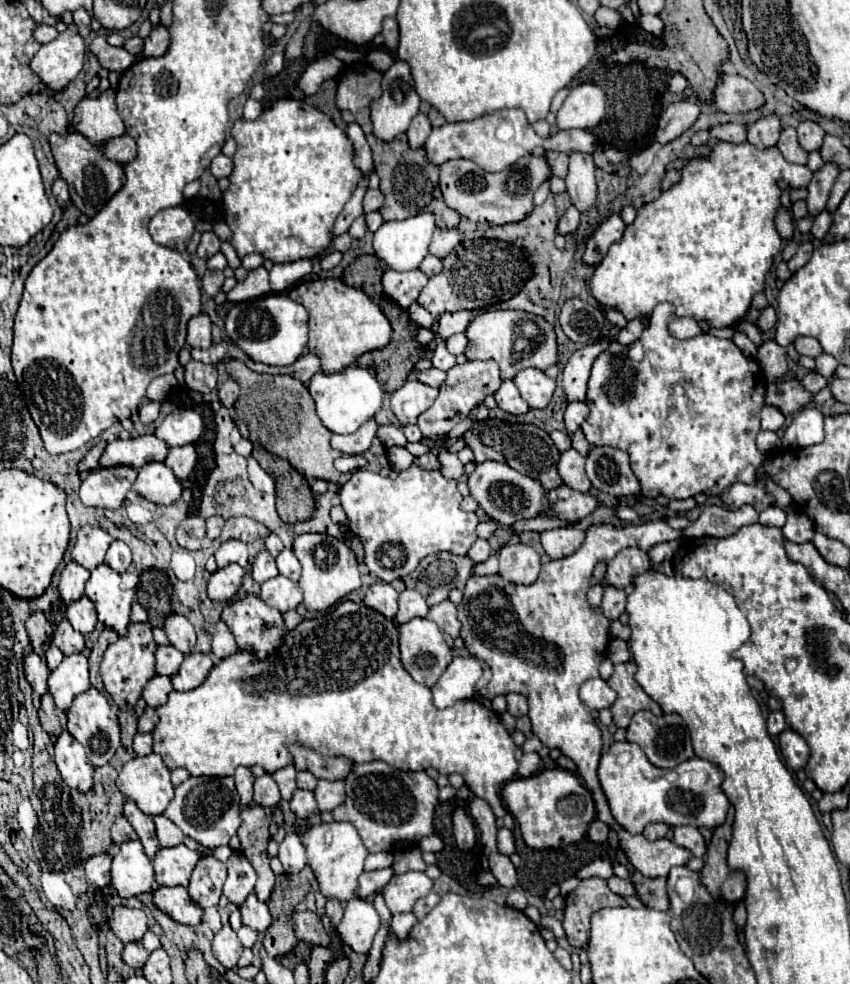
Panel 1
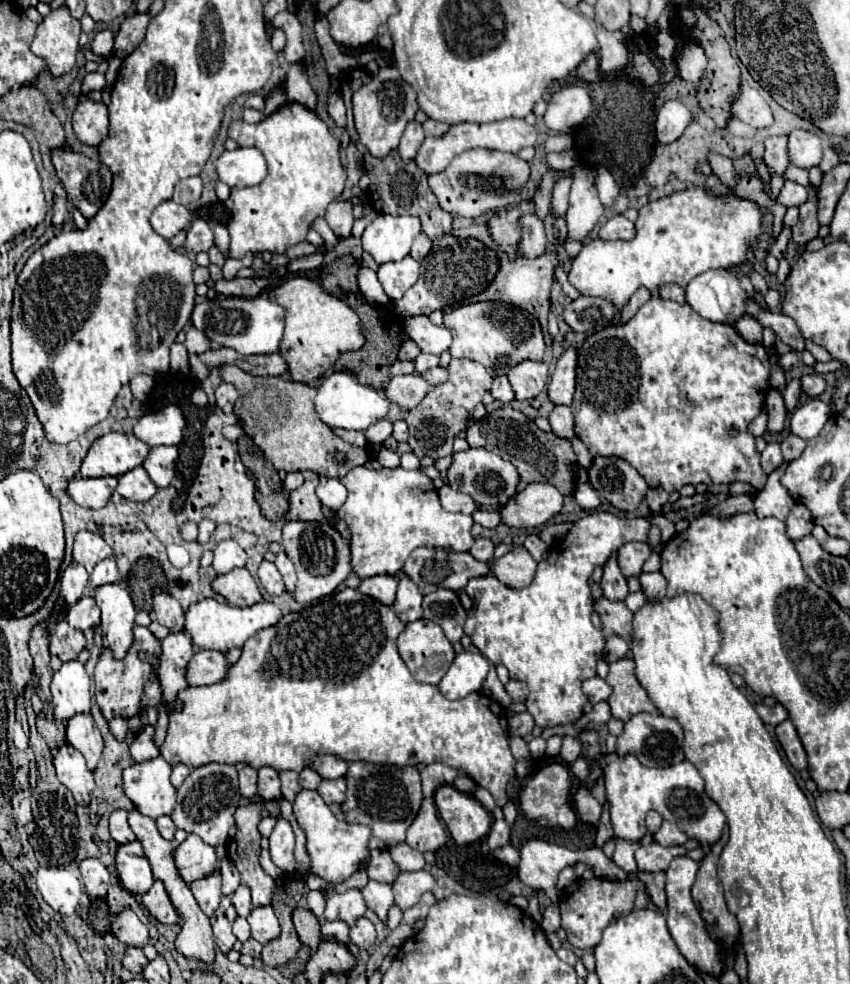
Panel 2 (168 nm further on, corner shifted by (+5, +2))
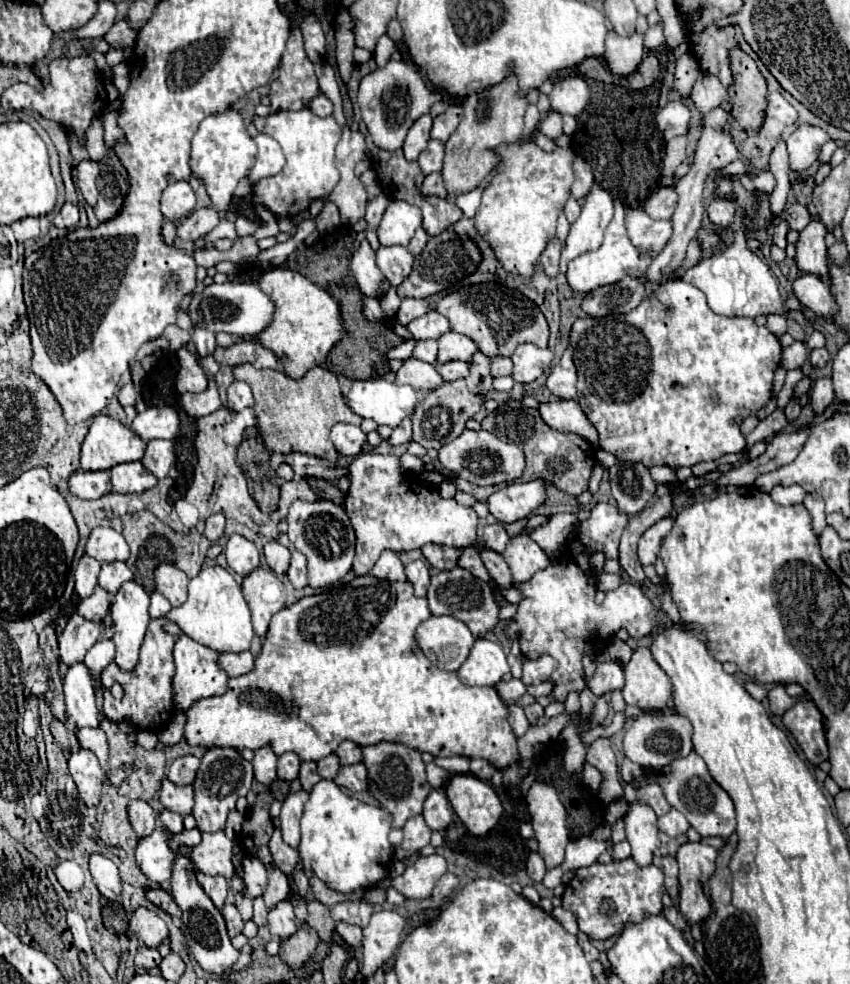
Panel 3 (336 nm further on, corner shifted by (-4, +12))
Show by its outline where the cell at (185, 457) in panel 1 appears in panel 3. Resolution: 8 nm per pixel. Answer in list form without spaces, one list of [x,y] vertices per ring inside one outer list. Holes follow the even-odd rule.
[[[150,441],[146,445],[144,457],[140,459],[140,463],[156,477],[156,479],[164,479],[170,471],[170,467],[174,465],[176,457],[174,457],[174,447],[172,441]]]

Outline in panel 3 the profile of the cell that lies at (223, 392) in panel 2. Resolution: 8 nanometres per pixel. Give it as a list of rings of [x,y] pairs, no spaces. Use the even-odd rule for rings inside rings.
[[[234,381],[228,387],[228,409],[238,413],[238,411],[242,411],[246,407],[252,407],[252,405],[254,405],[254,397],[252,397],[250,385],[246,385],[242,381]]]

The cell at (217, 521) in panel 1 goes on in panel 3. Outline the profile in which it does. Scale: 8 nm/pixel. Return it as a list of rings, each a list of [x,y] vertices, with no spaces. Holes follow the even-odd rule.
[[[216,513],[216,515],[210,515],[206,519],[206,529],[204,529],[204,535],[210,539],[210,541],[218,541],[222,535],[224,535],[224,515]]]

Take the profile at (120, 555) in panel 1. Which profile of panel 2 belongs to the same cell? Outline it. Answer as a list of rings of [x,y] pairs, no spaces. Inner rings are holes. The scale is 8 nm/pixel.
[[[111,555],[109,559],[103,559],[101,563],[97,563],[97,567],[93,569],[91,577],[89,577],[89,587],[97,589],[105,583],[117,583],[119,581],[119,573],[117,573],[117,561]]]

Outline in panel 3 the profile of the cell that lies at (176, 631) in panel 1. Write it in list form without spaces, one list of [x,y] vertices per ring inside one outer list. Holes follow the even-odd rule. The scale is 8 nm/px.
[[[160,563],[154,569],[156,591],[162,593],[174,607],[182,605],[188,597],[188,577],[172,563]]]

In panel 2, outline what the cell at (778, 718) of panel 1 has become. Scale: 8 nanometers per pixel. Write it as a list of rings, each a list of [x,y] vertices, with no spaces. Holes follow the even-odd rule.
[[[757,705],[755,707],[757,709],[757,713],[761,715],[761,719],[763,719],[763,723],[767,723],[767,725],[779,725],[779,723],[783,723],[785,719],[787,719],[787,711],[785,711],[785,707],[783,705],[773,705],[773,707],[767,707],[767,705]]]

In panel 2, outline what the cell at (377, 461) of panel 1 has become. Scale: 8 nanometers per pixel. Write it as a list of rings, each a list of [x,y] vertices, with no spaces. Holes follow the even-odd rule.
[[[223,365],[221,369],[221,379],[227,383],[233,383],[237,387],[239,399],[234,404],[234,414],[237,415],[239,424],[245,433],[255,441],[257,447],[261,447],[265,459],[269,459],[277,471],[293,473],[293,471],[315,471],[317,475],[325,477],[343,477],[347,469],[365,465],[371,455],[363,447],[351,447],[349,443],[341,441],[339,437],[333,435],[331,427],[321,423],[317,419],[313,399],[315,399],[315,389],[297,383],[293,379],[283,379],[283,377],[255,377],[239,369],[237,365]],[[331,449],[339,449],[347,455],[347,465],[337,467],[331,459]]]

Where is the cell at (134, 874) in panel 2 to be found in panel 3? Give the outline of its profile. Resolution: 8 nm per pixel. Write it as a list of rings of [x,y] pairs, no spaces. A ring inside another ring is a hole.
[[[158,823],[156,829],[152,831],[152,835],[140,839],[138,849],[136,849],[138,867],[142,869],[142,873],[148,879],[152,879],[160,885],[170,883],[172,869],[174,869],[174,859],[178,855],[192,857],[192,847],[172,849],[170,847],[170,837],[172,837],[172,833],[162,823]]]

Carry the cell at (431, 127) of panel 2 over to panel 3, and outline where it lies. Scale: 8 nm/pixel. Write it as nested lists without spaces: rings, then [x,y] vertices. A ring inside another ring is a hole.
[[[450,105],[442,115],[434,117],[434,125],[430,131],[430,139],[446,143],[448,137],[456,131],[460,119],[462,119],[462,105]]]

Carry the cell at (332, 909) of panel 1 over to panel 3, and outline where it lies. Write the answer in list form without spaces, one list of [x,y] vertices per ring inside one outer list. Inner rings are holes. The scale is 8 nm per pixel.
[[[338,923],[336,931],[340,933],[340,937],[344,939],[346,945],[350,945],[350,947],[360,947],[362,945],[362,929],[360,927]]]

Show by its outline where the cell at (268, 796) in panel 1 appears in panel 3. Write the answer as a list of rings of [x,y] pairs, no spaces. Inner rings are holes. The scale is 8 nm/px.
[[[284,753],[278,757],[278,777],[284,781],[294,781],[298,777],[302,761],[296,753]]]

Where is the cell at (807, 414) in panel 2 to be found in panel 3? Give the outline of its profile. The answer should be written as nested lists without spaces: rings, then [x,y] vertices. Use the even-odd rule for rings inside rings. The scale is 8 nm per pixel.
[[[818,377],[810,389],[810,403],[816,413],[822,413],[834,399],[834,387],[830,377]]]

